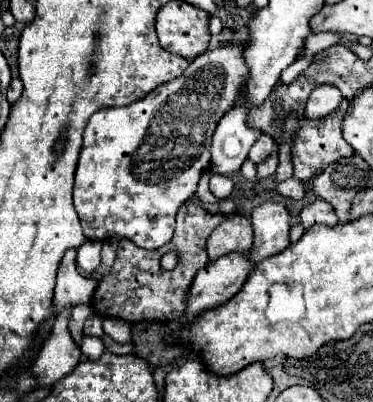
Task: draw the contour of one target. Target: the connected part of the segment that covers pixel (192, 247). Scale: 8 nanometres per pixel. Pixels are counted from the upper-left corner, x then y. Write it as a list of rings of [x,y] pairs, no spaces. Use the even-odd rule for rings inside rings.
[[[188,202],[176,214],[176,230],[168,244],[156,250],[142,250],[130,240],[120,240],[116,260],[108,276],[104,276],[92,296],[92,310],[102,318],[118,318],[130,324],[136,322],[172,322],[186,312],[188,288],[200,268],[208,264],[206,240],[210,232],[224,220],[222,214],[208,214],[204,208]],[[176,250],[180,260],[174,270],[162,270],[162,254]]]

